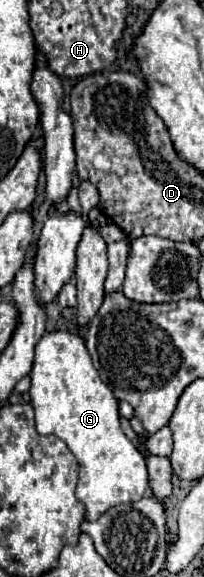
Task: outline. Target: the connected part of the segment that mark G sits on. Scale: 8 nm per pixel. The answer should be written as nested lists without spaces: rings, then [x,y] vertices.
[[[55,331],[47,333],[35,347],[35,363],[31,369],[31,405],[35,409],[35,427],[39,435],[57,435],[67,443],[75,459],[79,461],[79,483],[77,483],[77,497],[87,509],[87,519],[97,521],[107,509],[139,501],[145,497],[147,491],[147,467],[145,457],[139,449],[127,439],[119,423],[119,409],[117,399],[113,397],[111,389],[99,381],[95,367],[91,365],[91,357],[87,353],[85,341],[77,335]]]

